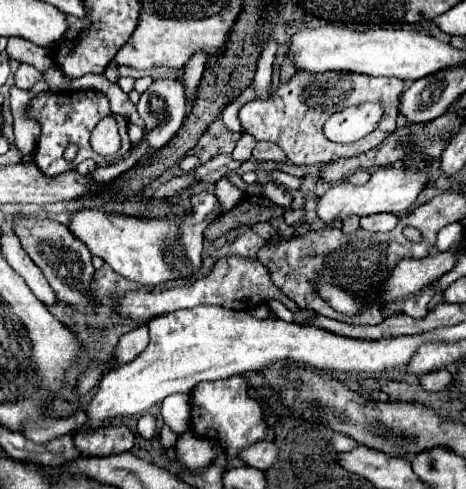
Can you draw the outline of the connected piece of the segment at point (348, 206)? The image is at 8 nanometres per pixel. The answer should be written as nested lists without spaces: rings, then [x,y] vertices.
[[[378,168],[370,180],[362,186],[354,186],[350,182],[338,182],[330,186],[330,190],[318,198],[316,214],[322,222],[332,224],[332,222],[344,222],[350,216],[368,216],[368,214],[380,214],[380,212],[392,212],[392,214],[402,214],[408,210],[408,206],[418,198],[422,186],[426,184],[428,174],[426,172],[406,172],[402,168]]]

